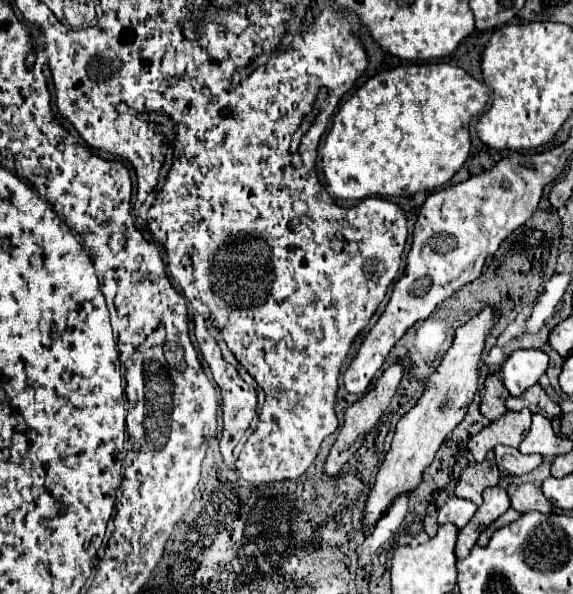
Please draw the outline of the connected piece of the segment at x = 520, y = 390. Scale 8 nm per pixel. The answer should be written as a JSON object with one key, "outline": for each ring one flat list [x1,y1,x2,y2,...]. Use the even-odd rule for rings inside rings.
{"outline":[[516,350,502,366,502,382,512,396,522,396,548,368,548,354,542,350]]}

